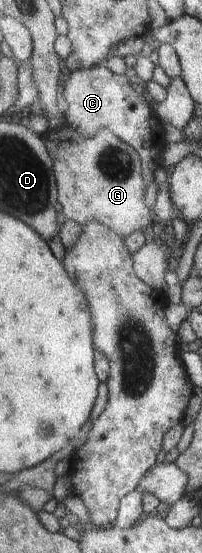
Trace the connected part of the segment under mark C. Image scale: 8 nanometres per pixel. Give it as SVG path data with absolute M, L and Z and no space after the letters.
M108 66L68 72L64 88L69 107L66 111L68 122L82 129L85 135L93 137L103 128L112 129L122 140L128 141L142 157L145 179L148 184L154 180L156 170L162 166L162 156L167 147L167 130L151 103L132 88L126 75L116 74Z

